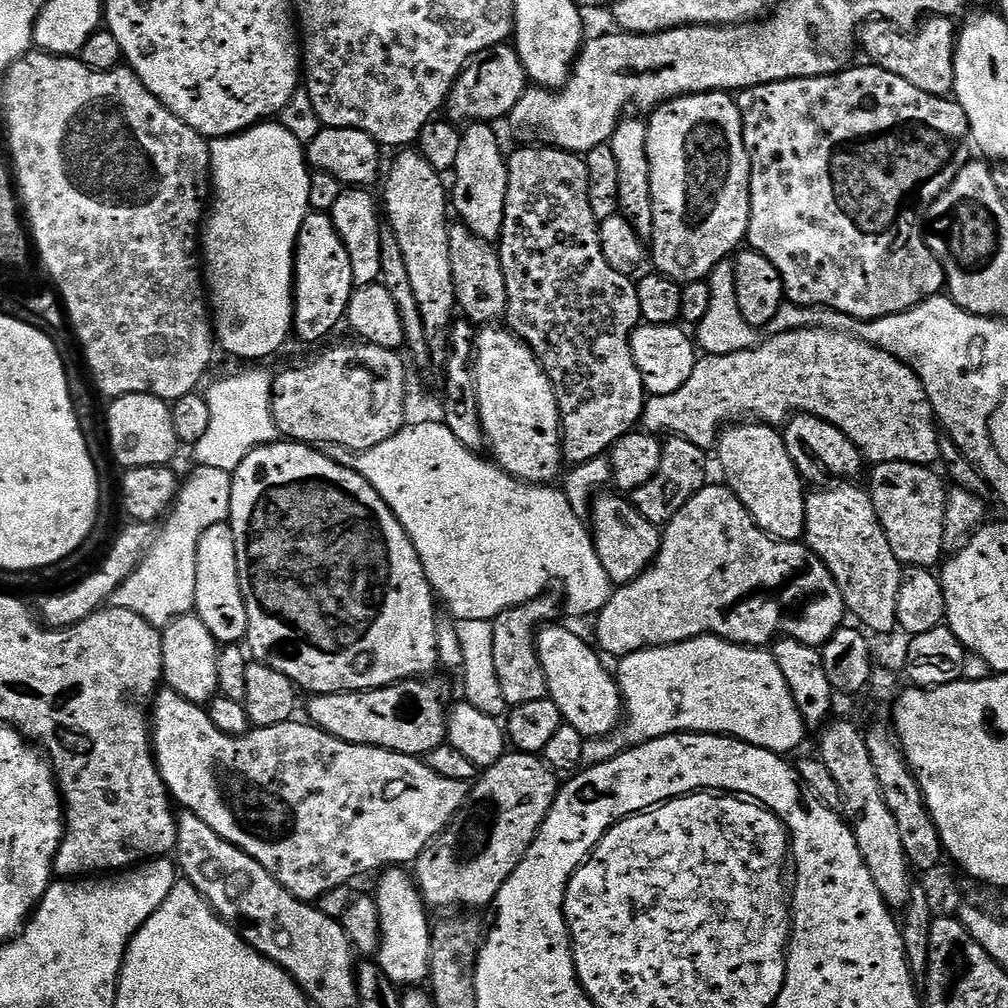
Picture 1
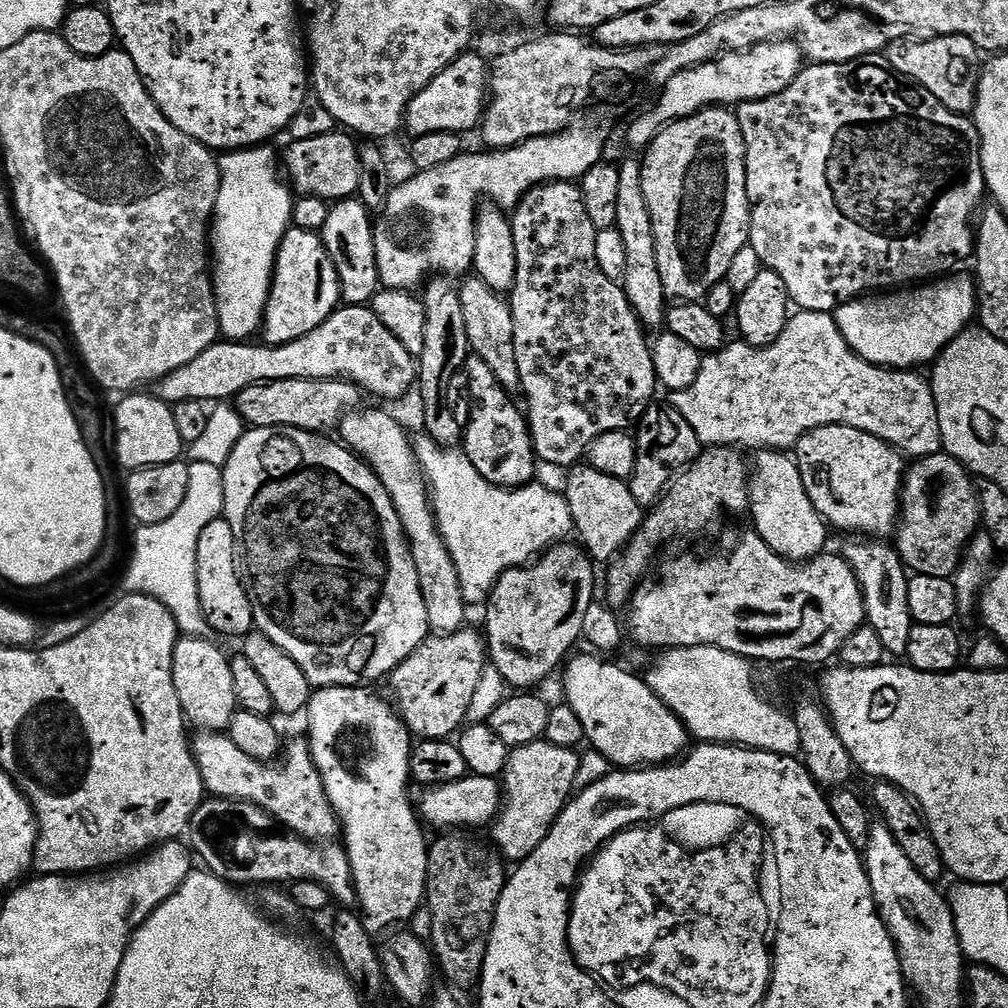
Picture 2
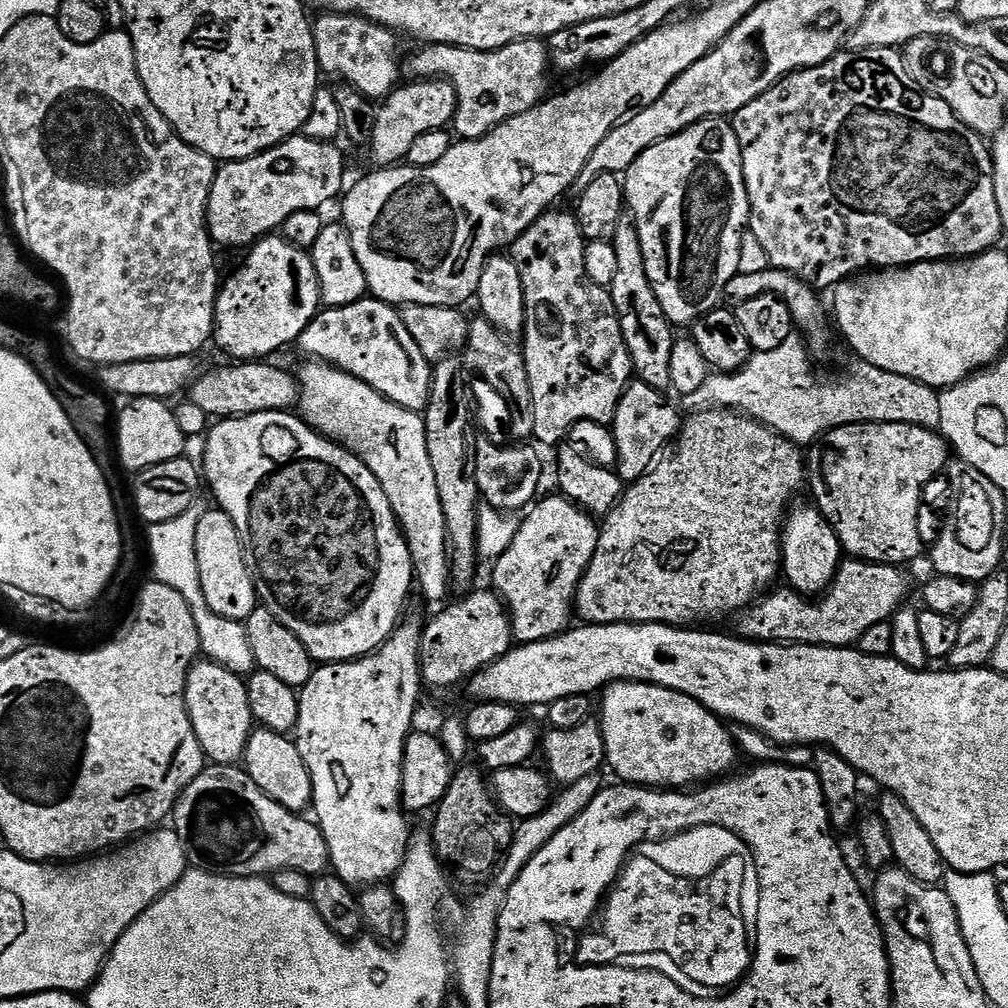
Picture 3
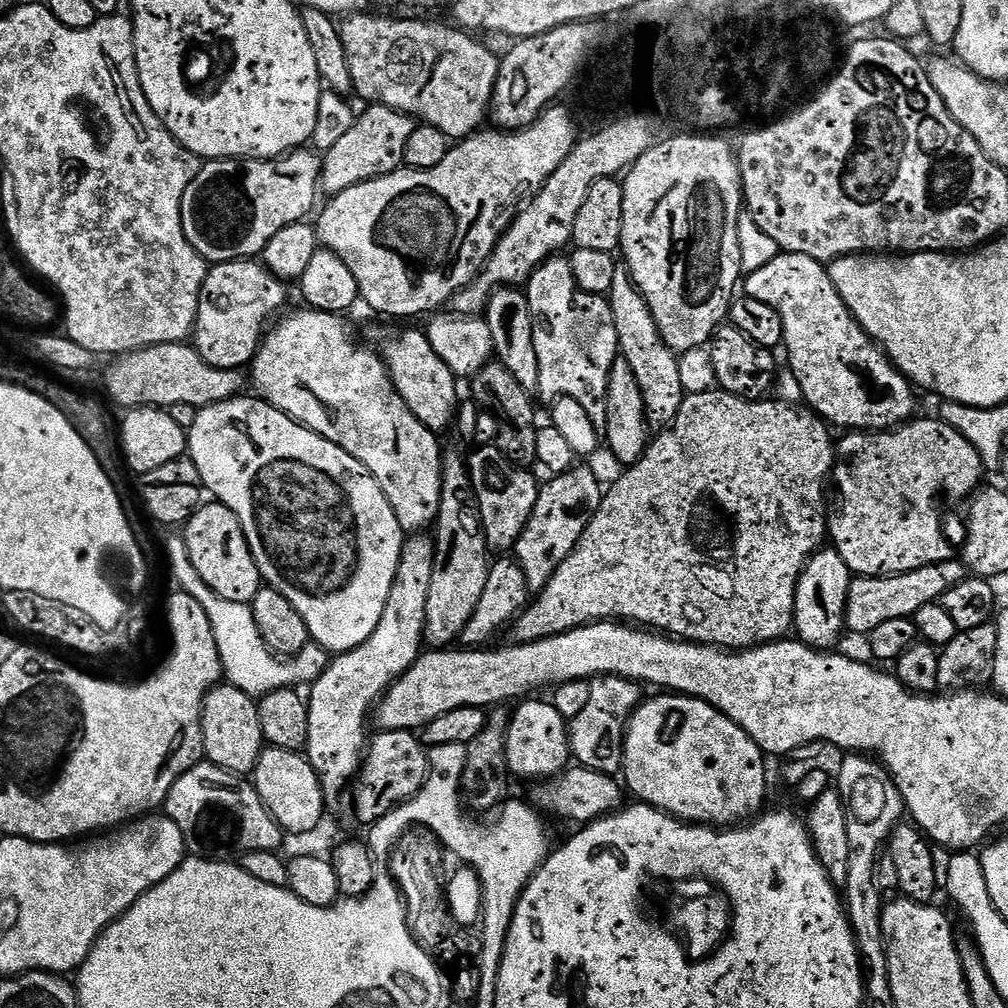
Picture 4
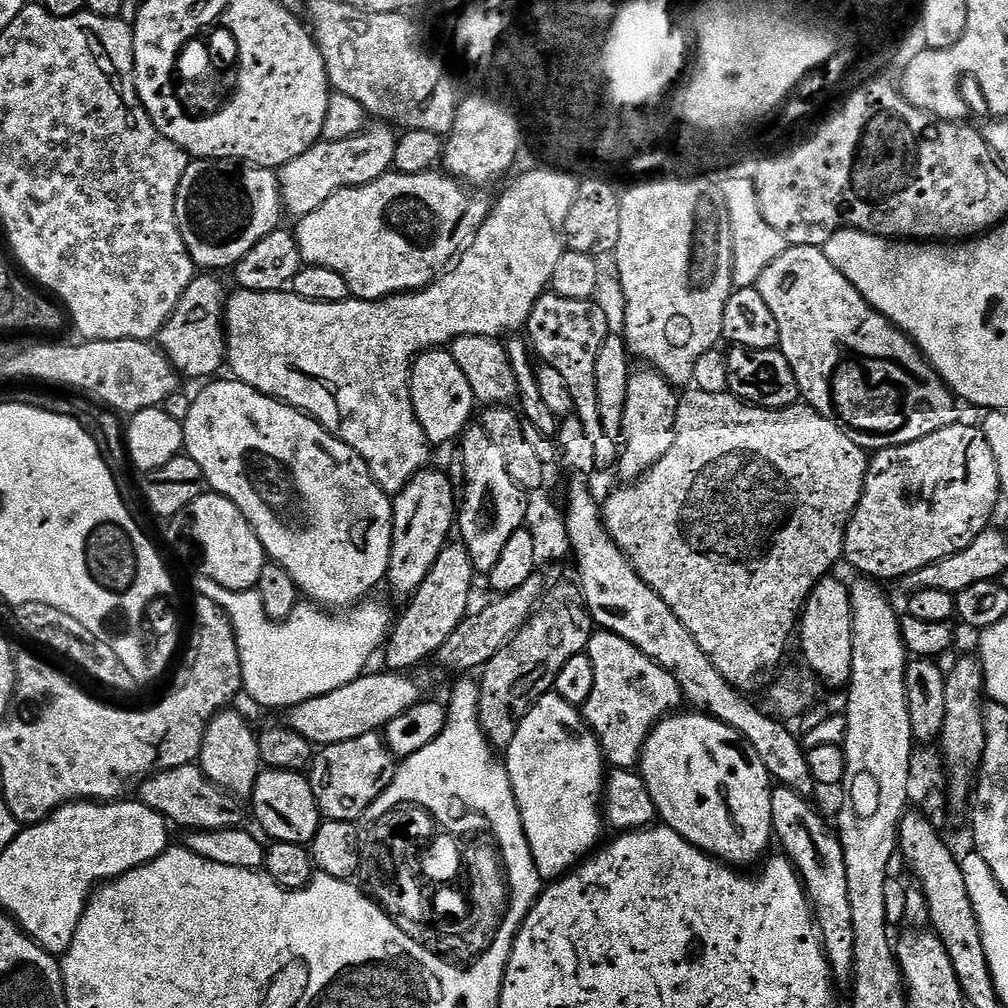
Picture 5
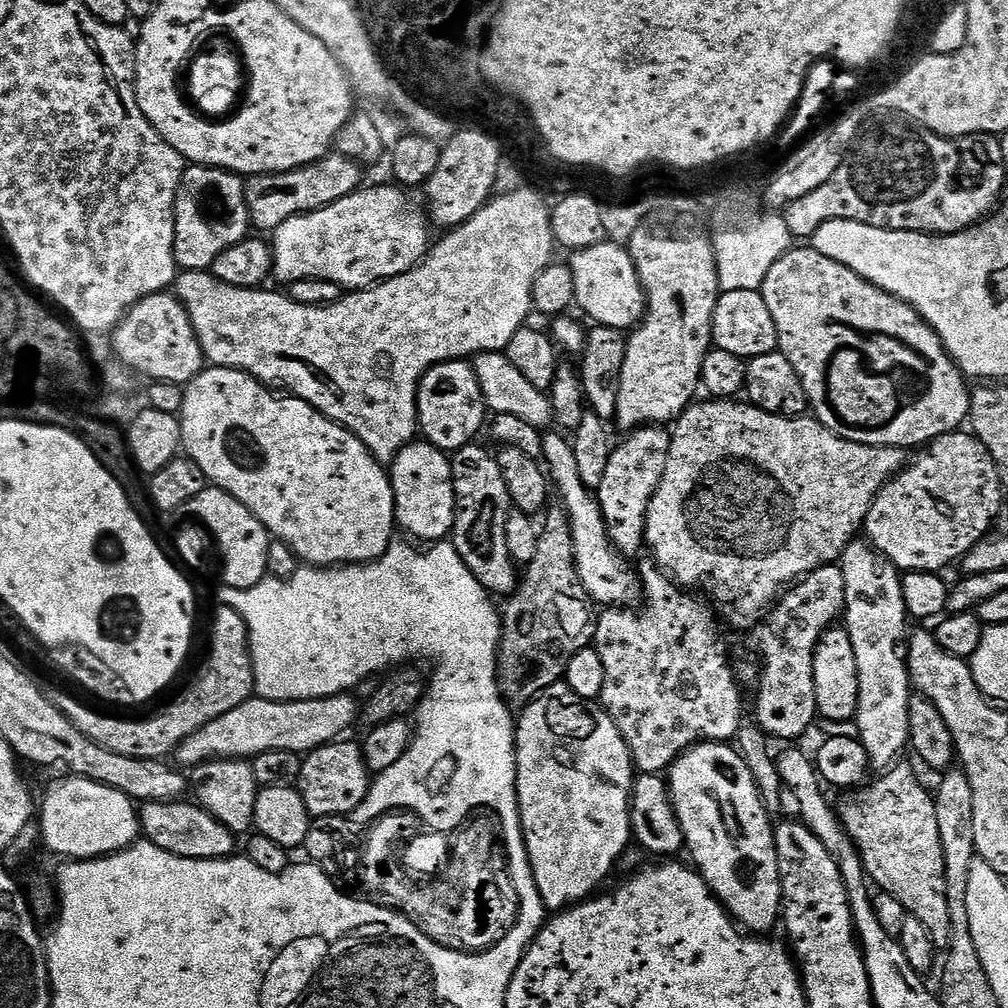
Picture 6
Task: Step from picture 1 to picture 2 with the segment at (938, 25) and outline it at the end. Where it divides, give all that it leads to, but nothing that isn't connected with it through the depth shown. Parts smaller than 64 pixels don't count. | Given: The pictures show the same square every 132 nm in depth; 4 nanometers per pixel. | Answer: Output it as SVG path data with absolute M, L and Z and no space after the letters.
M934 36L893 40L886 49L886 55L894 70L930 90L930 94L934 94L934 98L938 98L938 102L946 105L951 112L968 114L975 109L977 76L982 64L982 53L974 42L970 42L970 38Z

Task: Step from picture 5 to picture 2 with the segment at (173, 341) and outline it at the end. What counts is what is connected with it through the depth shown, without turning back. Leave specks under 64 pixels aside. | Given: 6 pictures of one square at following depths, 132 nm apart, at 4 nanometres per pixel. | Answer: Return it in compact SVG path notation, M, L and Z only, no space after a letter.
M292 226L284 233L276 251L276 269L272 271L272 289L264 307L262 340L265 344L294 342L310 330L318 330L330 314L341 307L340 279L324 245L320 232Z

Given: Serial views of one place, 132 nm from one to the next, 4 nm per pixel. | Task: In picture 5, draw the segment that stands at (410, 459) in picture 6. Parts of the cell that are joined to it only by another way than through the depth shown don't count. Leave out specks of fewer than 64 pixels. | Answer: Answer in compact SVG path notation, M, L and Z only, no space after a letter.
M421 470L400 492L392 506L392 549L388 559L386 584L392 588L415 590L434 566L438 554L454 532L452 484L440 472Z

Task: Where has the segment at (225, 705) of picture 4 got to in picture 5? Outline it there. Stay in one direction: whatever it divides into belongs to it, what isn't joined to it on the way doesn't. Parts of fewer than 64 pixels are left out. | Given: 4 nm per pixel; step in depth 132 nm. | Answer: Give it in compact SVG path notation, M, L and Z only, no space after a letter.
M225 710L217 714L208 723L204 732L204 744L200 748L199 768L206 778L215 782L223 792L233 798L251 797L256 779L260 776L262 765L258 754L258 736L252 728L233 710Z

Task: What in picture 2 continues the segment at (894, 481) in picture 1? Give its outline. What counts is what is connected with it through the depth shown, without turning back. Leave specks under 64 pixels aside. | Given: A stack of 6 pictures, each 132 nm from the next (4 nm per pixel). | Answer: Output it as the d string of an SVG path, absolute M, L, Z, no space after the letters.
M943 450L935 452L917 459L915 461L917 469L912 467L907 469L900 514L894 529L894 547L899 552L900 559L904 561L905 569L911 570L915 575L952 578L960 567L960 558L968 547L968 541L981 527L980 502L976 499L973 477L947 452Z

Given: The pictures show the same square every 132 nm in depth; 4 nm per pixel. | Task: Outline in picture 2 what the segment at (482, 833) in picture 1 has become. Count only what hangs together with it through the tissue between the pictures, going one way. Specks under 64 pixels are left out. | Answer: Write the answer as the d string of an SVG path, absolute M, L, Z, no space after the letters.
M536 740L533 744L527 744L521 748L511 749L508 765L502 773L502 803L500 815L491 825L490 831L496 839L495 847L499 855L505 861L519 862L525 860L546 838L546 834L552 829L552 824L560 816L561 810L568 803L576 788L576 775L580 769L581 753L574 748L559 748L549 744L547 740Z

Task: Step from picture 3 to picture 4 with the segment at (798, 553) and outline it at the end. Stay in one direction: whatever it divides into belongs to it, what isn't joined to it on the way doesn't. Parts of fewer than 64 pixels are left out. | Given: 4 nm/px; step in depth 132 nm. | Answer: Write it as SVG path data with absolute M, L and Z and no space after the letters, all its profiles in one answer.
M831 546L821 548L809 558L796 587L794 632L800 643L821 650L832 650L837 647L840 635L845 635L846 632L844 614L853 579L854 574Z

